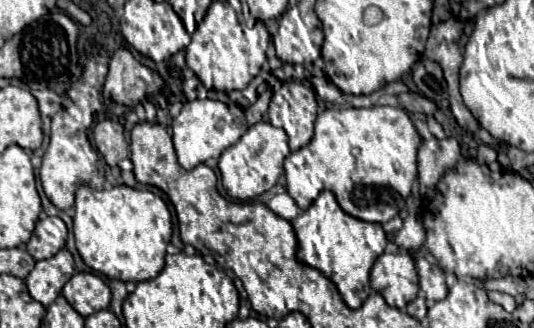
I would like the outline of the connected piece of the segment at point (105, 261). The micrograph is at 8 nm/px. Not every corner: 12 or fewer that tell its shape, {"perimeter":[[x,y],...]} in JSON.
{"perimeter":[[81,186],[73,236],[85,264],[143,282],[173,234],[149,190]]}

